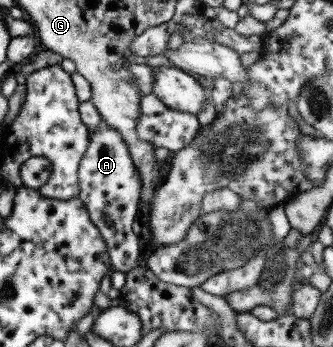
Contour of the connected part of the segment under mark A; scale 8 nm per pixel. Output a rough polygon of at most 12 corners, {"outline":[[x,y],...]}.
{"outline":[[89,128],[77,198],[110,266],[137,266],[139,172],[125,142]]}

